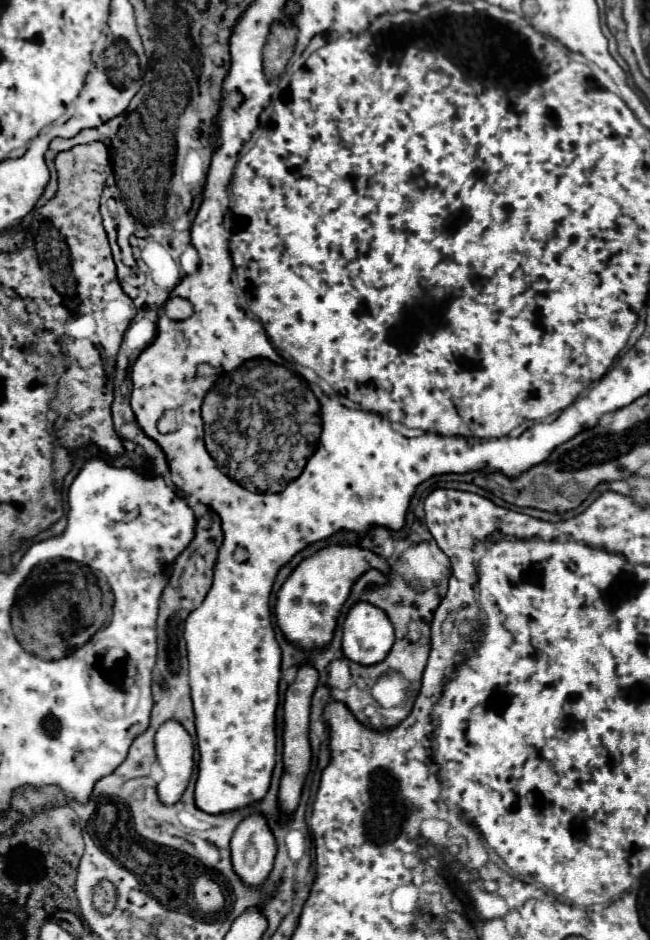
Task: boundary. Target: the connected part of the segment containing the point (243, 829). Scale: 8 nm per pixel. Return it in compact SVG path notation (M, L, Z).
M262 813L240 821L232 837L234 871L244 883L258 887L270 875L276 857L276 839Z

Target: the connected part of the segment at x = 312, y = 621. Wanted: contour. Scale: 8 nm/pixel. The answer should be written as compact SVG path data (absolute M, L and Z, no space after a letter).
M328 545L314 555L300 561L290 573L280 591L276 593L276 623L284 635L302 649L324 647L332 641L336 619L356 579L368 569L380 569L388 573L388 563L358 545Z

